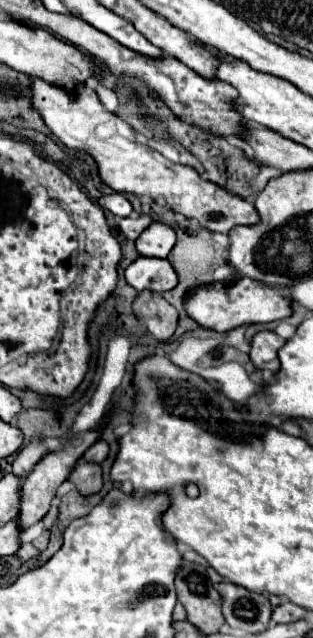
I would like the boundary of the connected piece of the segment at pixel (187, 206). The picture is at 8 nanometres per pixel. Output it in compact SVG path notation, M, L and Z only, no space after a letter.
M32 78L30 90L30 108L42 116L48 130L66 148L90 154L96 160L100 180L112 190L148 198L164 196L174 212L186 218L196 218L200 226L210 232L228 234L234 226L250 226L260 222L260 214L256 212L254 204L210 180L200 178L194 168L174 164L166 160L160 152L148 148L146 144L140 144L126 122L104 110L96 92L90 86L80 84L76 86L76 90L68 92L66 88L50 84L42 78Z

